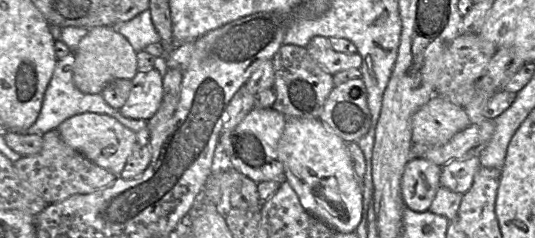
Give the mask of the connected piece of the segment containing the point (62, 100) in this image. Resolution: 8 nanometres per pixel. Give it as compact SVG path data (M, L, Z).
M70 53L61 60L58 60L50 83L46 89L40 114L35 123L31 127L29 127L29 129L27 129L25 133L43 136L43 134L48 131L58 129L58 127L68 118L74 115L90 112L109 115L130 130L137 133L140 138L145 137L145 133L147 131L147 120L136 120L124 117L119 110L109 106L105 102L101 94L85 94L76 88L73 82L74 63L74 53Z

